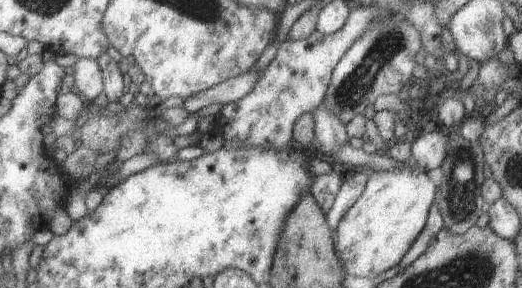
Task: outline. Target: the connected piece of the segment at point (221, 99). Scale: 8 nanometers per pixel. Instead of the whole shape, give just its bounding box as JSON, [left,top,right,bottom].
[181,70,258,114]

